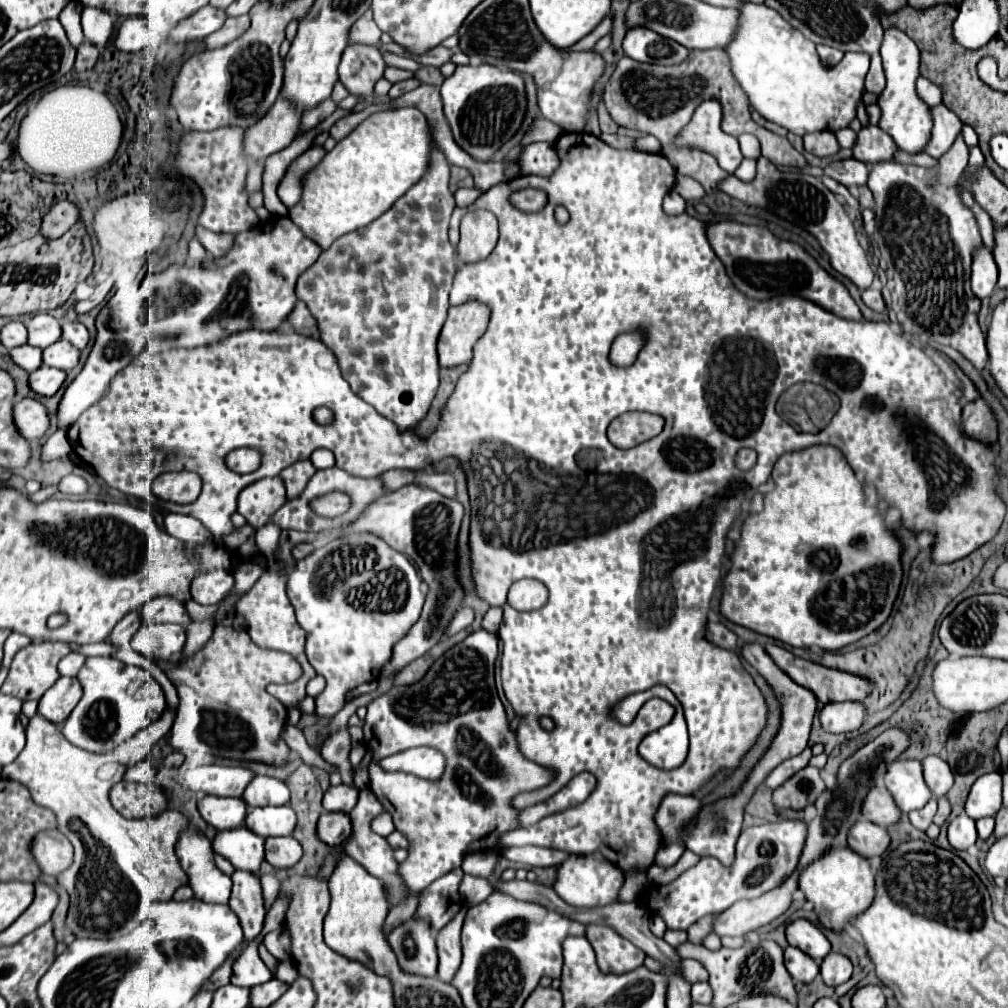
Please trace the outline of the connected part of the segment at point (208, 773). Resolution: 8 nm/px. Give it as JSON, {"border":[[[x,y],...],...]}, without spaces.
{"border":[[[200,766],[188,770],[184,776],[186,786],[192,792],[212,794],[212,796],[242,796],[244,788],[254,778],[254,772],[248,768],[232,768],[232,766]]]}

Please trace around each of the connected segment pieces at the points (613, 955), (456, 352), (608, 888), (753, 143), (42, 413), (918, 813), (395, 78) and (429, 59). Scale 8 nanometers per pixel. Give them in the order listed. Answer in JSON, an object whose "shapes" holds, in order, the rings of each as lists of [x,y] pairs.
{"shapes":[[[[586,926],[586,938],[596,950],[602,972],[622,974],[638,968],[646,954],[608,926]]],[[[470,300],[448,308],[446,324],[438,338],[440,366],[470,364],[472,346],[486,332],[490,308],[482,302]]],[[[586,854],[586,856],[570,856],[558,866],[554,890],[556,894],[574,906],[604,906],[616,902],[618,890],[623,884],[623,873],[614,866],[610,860],[606,860],[602,854]]],[[[752,134],[738,136],[738,142],[740,142],[740,150],[742,150],[744,158],[758,158],[760,156],[760,142]]],[[[34,398],[20,400],[18,404],[14,404],[14,426],[26,440],[42,438],[48,430],[46,408]]],[[[930,798],[930,802],[928,802],[922,810],[914,810],[914,812],[910,812],[910,814],[908,814],[908,818],[910,818],[910,822],[912,822],[918,830],[926,832],[926,830],[928,830],[928,826],[932,824],[932,820],[934,820],[936,808],[938,808],[936,798]]],[[[386,67],[383,75],[388,81],[392,84],[411,78],[414,76],[414,73],[408,70],[400,70],[395,67]]],[[[436,46],[434,50],[426,52],[424,58],[418,58],[418,62],[422,62],[424,66],[442,66],[442,64],[450,62],[452,54],[454,54],[454,50],[444,48],[444,46]]]]}

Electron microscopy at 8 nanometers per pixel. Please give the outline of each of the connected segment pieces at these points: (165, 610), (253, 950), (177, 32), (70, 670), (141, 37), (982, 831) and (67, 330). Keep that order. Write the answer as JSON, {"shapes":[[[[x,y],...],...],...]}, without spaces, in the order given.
{"shapes":[[[[166,596],[154,598],[146,606],[142,606],[140,618],[142,618],[142,626],[148,626],[148,624],[180,624],[186,628],[192,622],[182,602],[178,602],[174,598],[166,598]]],[[[250,942],[244,952],[234,960],[234,974],[232,984],[252,988],[272,980],[272,972],[258,956],[258,942]]],[[[204,6],[204,8],[200,8],[196,14],[192,14],[190,18],[180,20],[180,22],[172,28],[170,38],[172,38],[172,42],[204,40],[208,34],[220,30],[224,22],[226,22],[224,10],[212,8],[212,6]]],[[[70,652],[68,656],[64,656],[64,658],[60,660],[60,664],[58,664],[58,672],[60,672],[60,676],[76,676],[84,662],[86,662],[86,658],[84,658],[82,654],[78,654],[78,652]]],[[[132,16],[126,18],[116,36],[114,36],[114,46],[122,52],[140,52],[148,42],[148,32],[144,26],[144,18],[140,16]]],[[[982,818],[976,822],[976,828],[978,828],[978,836],[982,840],[988,840],[994,832],[994,818]]],[[[64,322],[62,324],[62,338],[68,340],[72,346],[76,346],[78,350],[84,350],[84,346],[88,344],[90,336],[84,324],[80,322]]]]}

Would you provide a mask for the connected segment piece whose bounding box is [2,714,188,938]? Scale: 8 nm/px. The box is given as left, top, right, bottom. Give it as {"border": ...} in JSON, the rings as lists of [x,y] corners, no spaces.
{"border":[[[36,714],[34,718],[28,720],[24,750],[12,764],[2,768],[2,778],[24,784],[30,790],[32,800],[38,806],[48,808],[56,814],[58,830],[74,846],[74,860],[72,860],[70,868],[66,868],[62,874],[58,874],[56,880],[70,896],[66,928],[76,938],[110,938],[110,934],[114,930],[122,928],[126,924],[126,920],[130,920],[136,914],[136,910],[140,908],[142,902],[152,904],[152,902],[172,900],[172,894],[176,892],[176,888],[188,884],[186,872],[180,868],[180,862],[174,852],[174,844],[180,838],[180,832],[188,826],[188,818],[182,812],[168,808],[154,818],[128,820],[122,814],[118,814],[118,810],[114,810],[114,806],[108,800],[110,788],[118,780],[124,778],[126,770],[130,766],[142,762],[150,754],[152,746],[162,736],[168,734],[168,730],[164,728],[164,724],[166,724],[164,720],[166,718],[160,718],[158,724],[152,724],[150,728],[138,732],[134,738],[130,738],[130,742],[124,742],[124,746],[118,746],[118,750],[114,750],[110,754],[86,754],[84,750],[70,746],[70,742],[66,742],[66,738],[62,738],[62,732],[52,722],[46,722],[46,718]]]}

